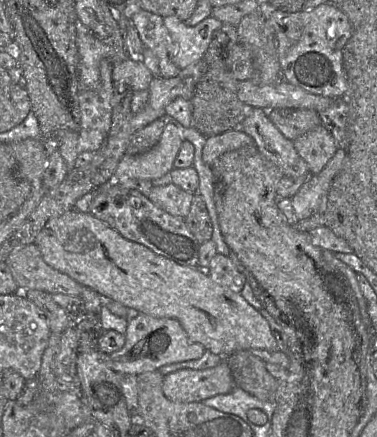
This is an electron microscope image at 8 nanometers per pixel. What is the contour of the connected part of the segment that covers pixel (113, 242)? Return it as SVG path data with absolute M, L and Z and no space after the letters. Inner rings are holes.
M74 208L49 219L38 233L34 244L45 263L70 276L83 287L90 288L99 295L117 301L127 308L135 309L139 313L156 318L176 319L193 342L201 344L205 350L217 355L221 360L226 361L228 356L238 351L276 350L273 337L268 334L260 318L240 292L233 292L215 282L205 269L180 265L139 243L124 238L117 230L89 212L81 212Z

